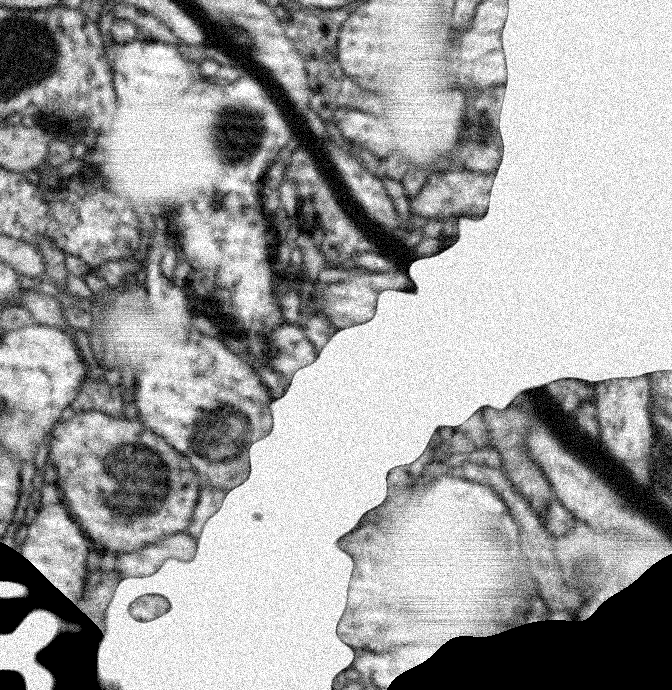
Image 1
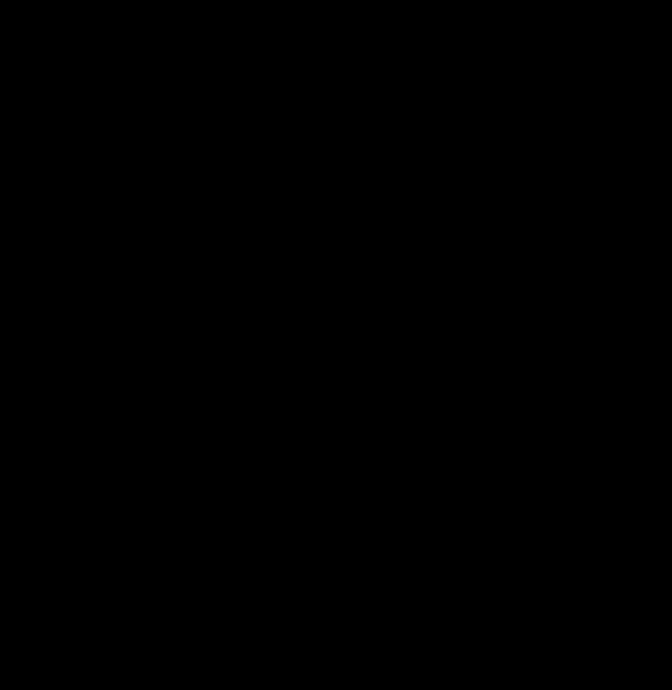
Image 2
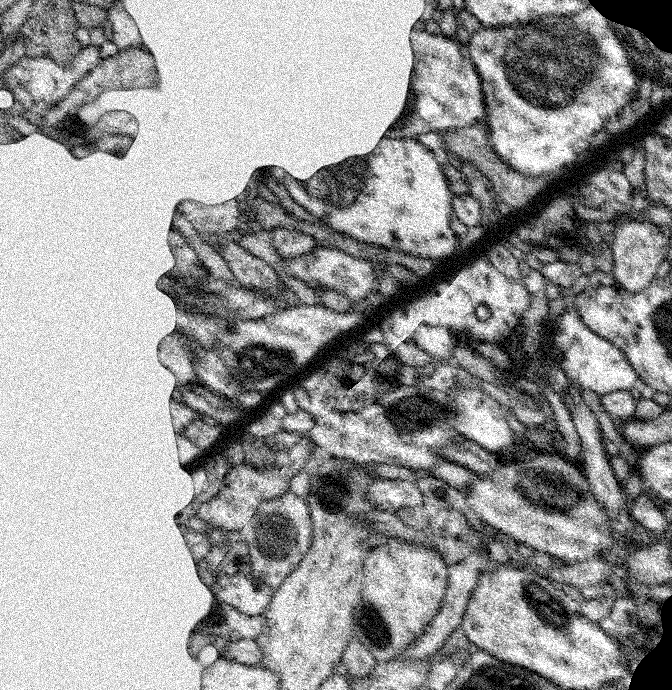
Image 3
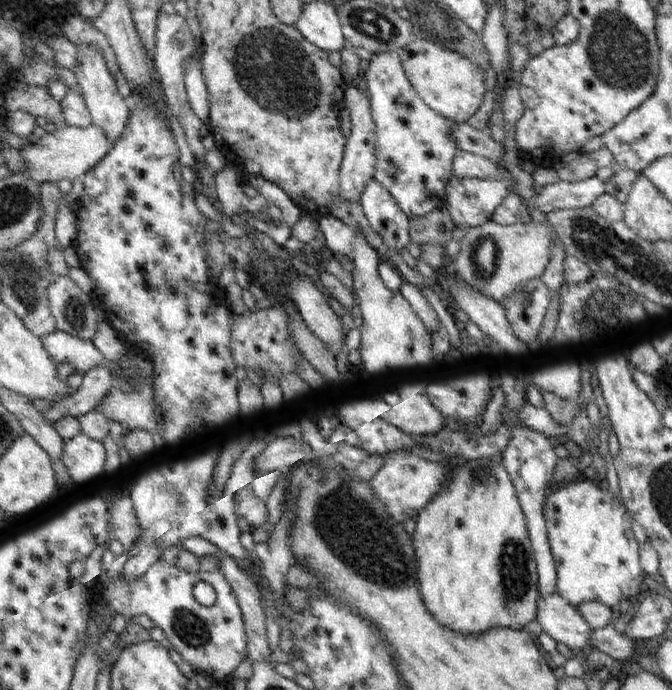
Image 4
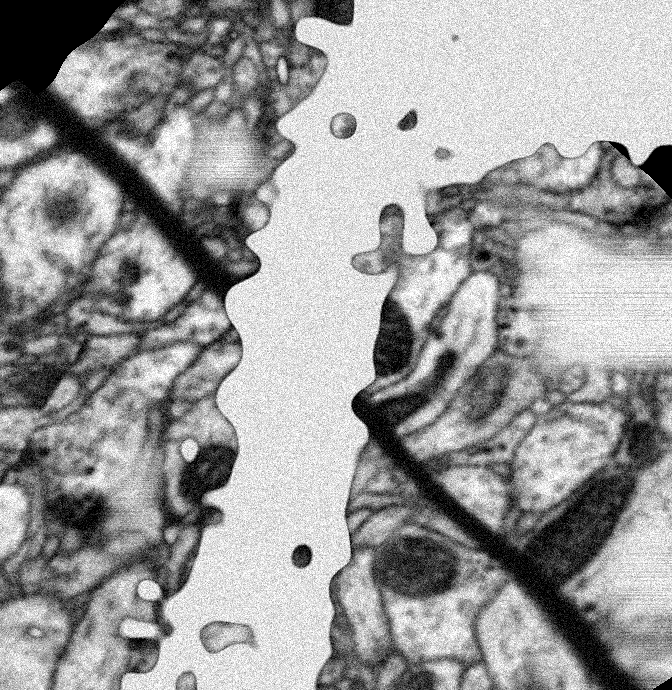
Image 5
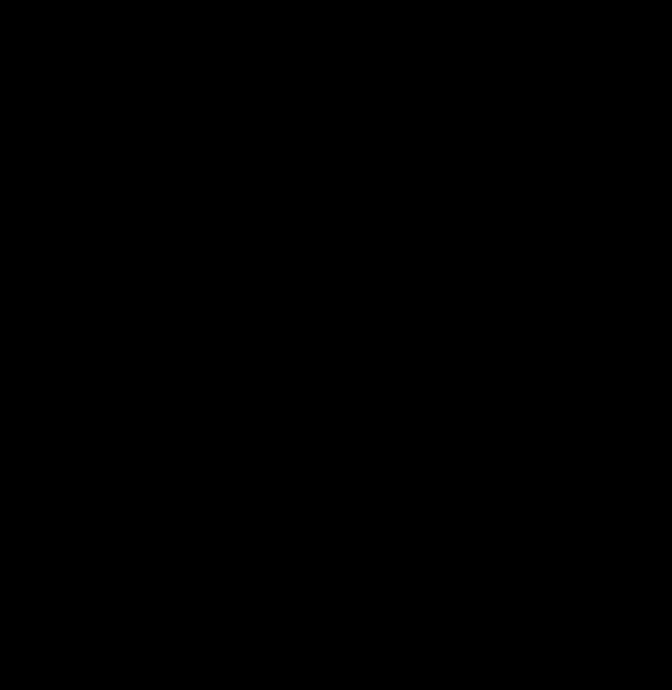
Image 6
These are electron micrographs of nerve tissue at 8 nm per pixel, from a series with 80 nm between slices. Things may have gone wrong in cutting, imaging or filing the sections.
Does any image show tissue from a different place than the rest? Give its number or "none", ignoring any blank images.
4

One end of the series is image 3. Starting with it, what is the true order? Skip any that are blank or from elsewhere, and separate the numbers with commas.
3, 1, 5

